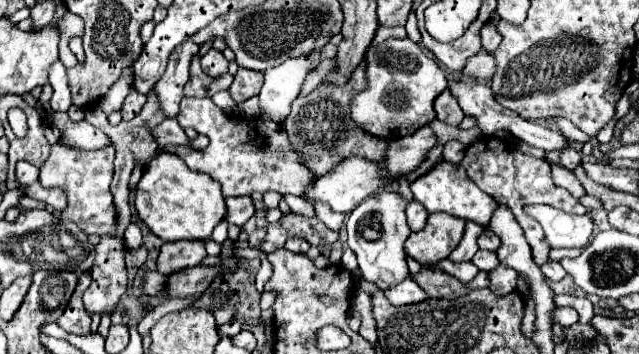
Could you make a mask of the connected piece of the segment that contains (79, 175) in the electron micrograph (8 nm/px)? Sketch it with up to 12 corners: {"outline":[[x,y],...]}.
{"outline":[[54,144],[40,170],[66,190],[62,220],[116,234],[110,194],[114,146],[84,152]]}

